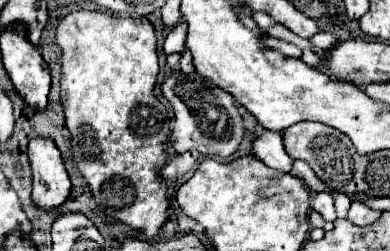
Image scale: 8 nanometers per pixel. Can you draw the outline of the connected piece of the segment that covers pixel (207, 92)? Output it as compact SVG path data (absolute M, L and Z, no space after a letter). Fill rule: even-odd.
M174 71L162 83L162 95L170 101L174 111L174 129L172 129L172 143L176 153L186 153L190 149L200 151L202 155L210 157L230 157L238 151L242 137L244 137L244 121L238 111L238 103L232 95L218 89L214 83L206 81L202 75L192 73L184 75Z

